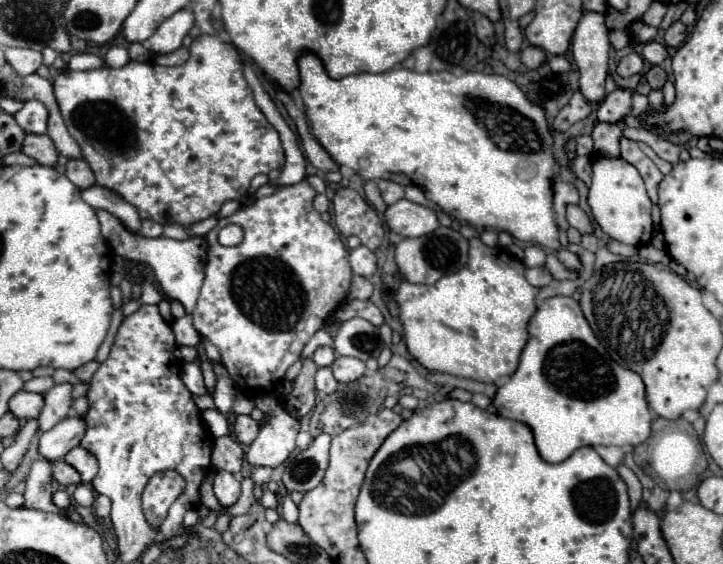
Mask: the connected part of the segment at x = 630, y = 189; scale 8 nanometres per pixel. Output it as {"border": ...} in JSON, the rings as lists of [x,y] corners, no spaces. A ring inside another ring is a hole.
{"border":[[[600,156],[594,160],[592,172],[592,186],[588,194],[588,204],[600,228],[614,240],[630,244],[630,246],[644,246],[652,238],[652,202],[646,194],[644,182],[638,170],[624,162],[622,158],[606,158]]]}

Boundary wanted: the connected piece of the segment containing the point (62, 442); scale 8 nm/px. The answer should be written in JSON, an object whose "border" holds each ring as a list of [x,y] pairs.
{"border":[[[66,418],[66,420],[58,422],[52,430],[48,430],[40,436],[38,452],[48,462],[56,462],[80,444],[84,432],[86,432],[86,424],[82,418]]]}

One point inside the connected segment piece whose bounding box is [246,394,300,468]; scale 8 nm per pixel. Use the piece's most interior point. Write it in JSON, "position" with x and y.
{"position":[275,441]}

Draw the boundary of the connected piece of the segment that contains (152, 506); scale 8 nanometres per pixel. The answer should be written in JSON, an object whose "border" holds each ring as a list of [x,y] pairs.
{"border":[[[158,472],[150,478],[150,482],[144,488],[142,494],[142,510],[146,514],[148,524],[158,528],[166,514],[170,504],[184,492],[184,478],[176,472]]]}

